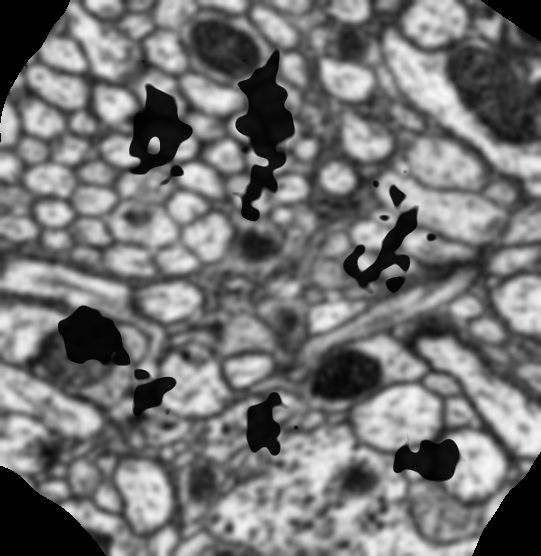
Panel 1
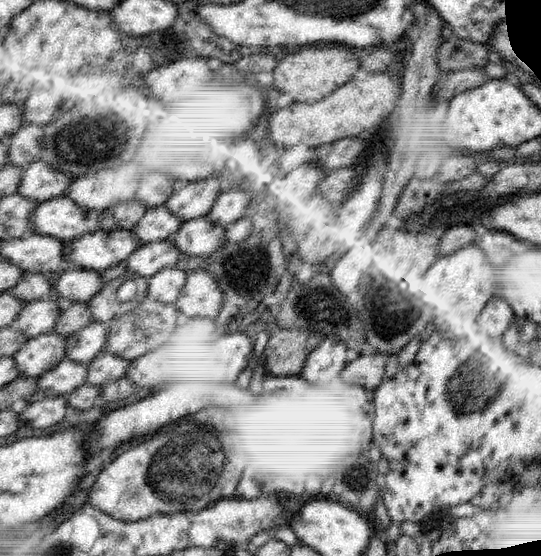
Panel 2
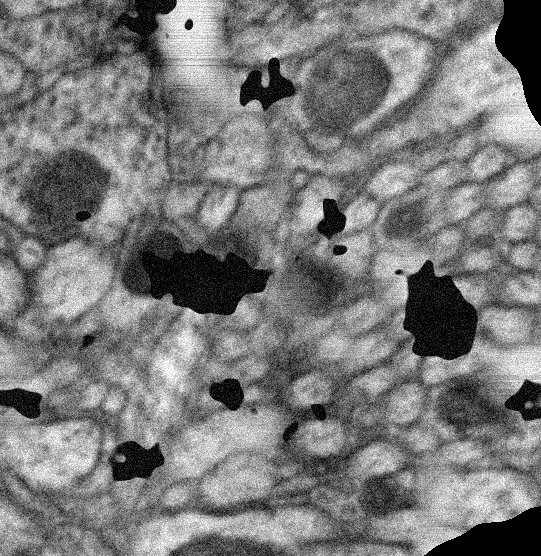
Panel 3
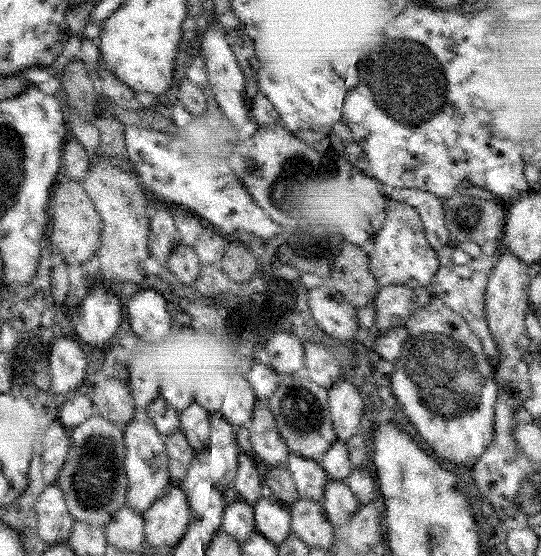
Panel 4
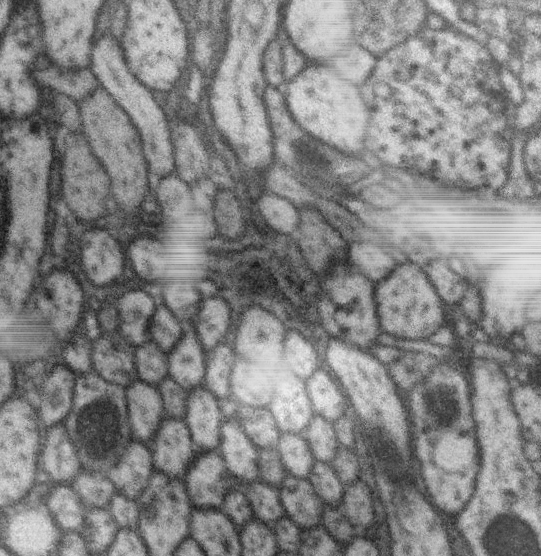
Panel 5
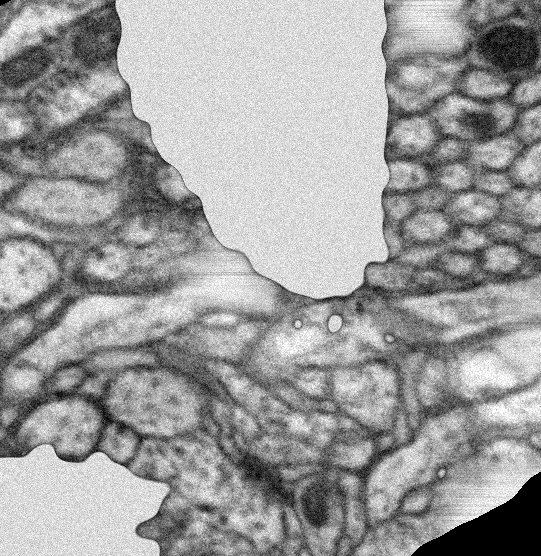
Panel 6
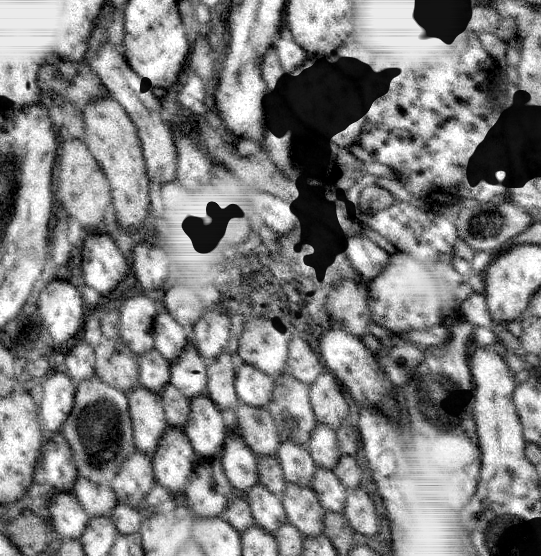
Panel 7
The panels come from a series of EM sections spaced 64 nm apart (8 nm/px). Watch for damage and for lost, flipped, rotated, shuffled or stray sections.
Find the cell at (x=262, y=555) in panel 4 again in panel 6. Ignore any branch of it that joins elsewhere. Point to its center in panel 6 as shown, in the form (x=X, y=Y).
(x=497, y=154)

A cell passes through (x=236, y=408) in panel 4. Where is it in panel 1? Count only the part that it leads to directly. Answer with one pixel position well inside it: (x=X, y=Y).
(x=193, y=176)

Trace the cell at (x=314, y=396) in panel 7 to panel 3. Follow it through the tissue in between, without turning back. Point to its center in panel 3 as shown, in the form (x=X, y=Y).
(x=392, y=178)

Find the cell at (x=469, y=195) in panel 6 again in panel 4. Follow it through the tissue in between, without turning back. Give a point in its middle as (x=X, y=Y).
(x=309, y=519)

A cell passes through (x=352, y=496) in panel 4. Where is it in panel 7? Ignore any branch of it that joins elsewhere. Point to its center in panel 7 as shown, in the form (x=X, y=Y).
(x=331, y=492)

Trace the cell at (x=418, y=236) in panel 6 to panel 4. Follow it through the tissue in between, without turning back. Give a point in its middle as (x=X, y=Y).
(x=310, y=476)

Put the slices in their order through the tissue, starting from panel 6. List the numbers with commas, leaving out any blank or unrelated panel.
6, 5, 7, 1, 2, 3, 4

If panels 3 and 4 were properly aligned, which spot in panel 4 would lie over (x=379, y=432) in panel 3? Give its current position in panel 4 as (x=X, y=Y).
(x=91, y=366)

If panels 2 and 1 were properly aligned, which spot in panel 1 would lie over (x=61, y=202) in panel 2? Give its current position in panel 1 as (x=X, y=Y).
(x=158, y=73)

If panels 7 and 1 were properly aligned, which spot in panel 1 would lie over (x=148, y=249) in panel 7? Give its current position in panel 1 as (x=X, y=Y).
(x=360, y=190)

